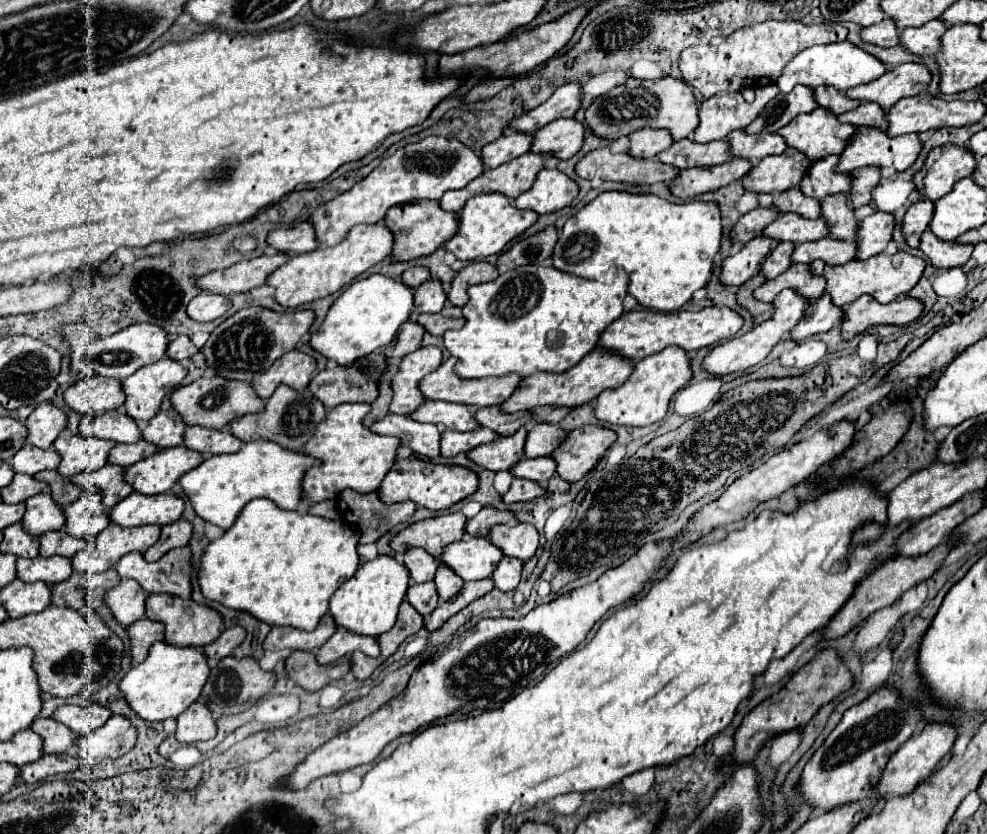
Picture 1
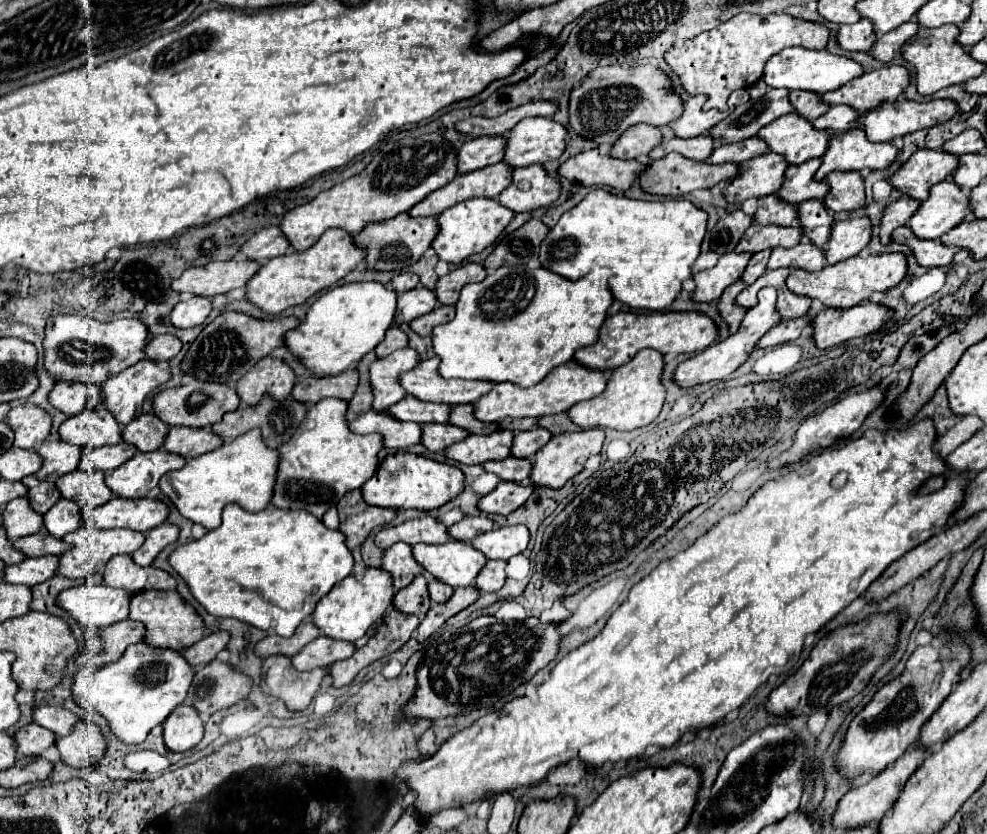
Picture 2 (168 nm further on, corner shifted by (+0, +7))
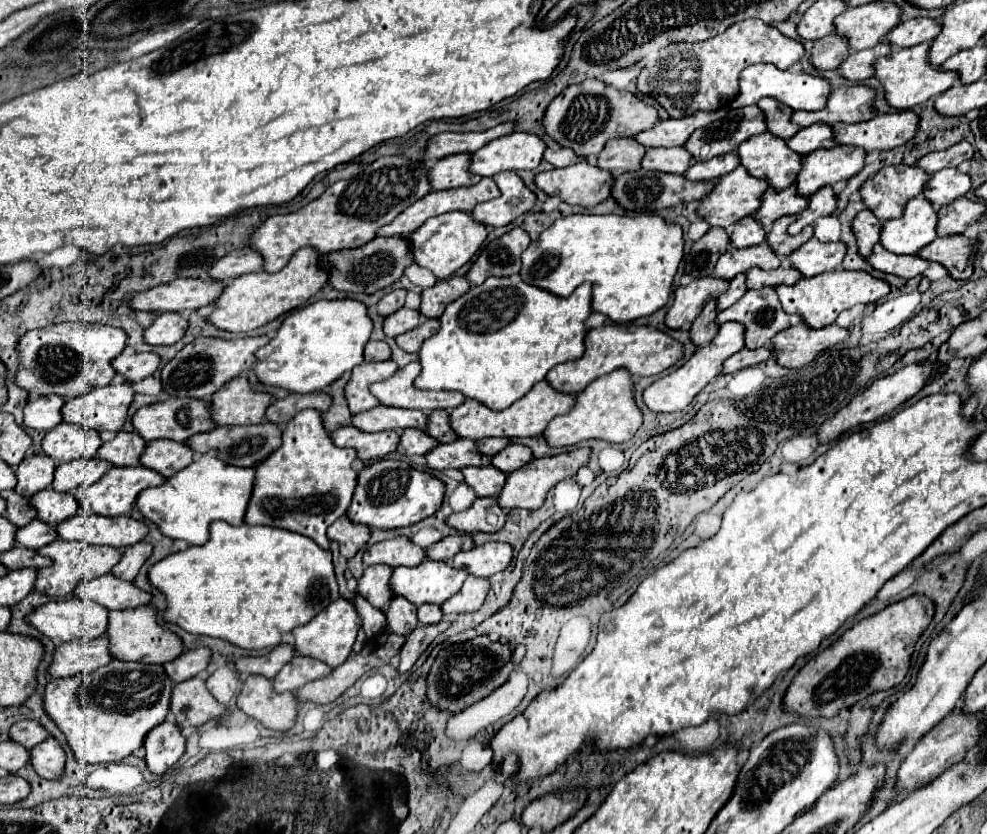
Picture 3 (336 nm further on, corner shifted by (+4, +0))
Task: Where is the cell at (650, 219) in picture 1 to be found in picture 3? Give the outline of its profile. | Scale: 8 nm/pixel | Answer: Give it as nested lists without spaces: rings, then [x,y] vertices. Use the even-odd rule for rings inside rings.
[[[574,213],[558,219],[522,253],[522,279],[558,297],[570,295],[580,283],[592,283],[592,309],[610,317],[614,323],[630,323],[662,309],[672,293],[674,275],[684,257],[682,227],[668,223],[662,215],[588,215]]]

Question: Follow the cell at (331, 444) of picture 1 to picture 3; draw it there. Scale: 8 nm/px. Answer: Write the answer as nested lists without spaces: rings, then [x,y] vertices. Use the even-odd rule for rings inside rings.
[[[318,409],[300,411],[284,429],[282,445],[268,459],[256,465],[256,481],[254,481],[254,497],[250,499],[250,507],[246,511],[246,523],[252,525],[272,525],[282,527],[300,535],[312,535],[320,547],[330,547],[326,537],[326,529],[346,513],[352,501],[352,493],[358,483],[358,471],[354,469],[354,461],[358,461],[356,449],[336,447],[332,443],[330,433],[324,427],[322,413]]]

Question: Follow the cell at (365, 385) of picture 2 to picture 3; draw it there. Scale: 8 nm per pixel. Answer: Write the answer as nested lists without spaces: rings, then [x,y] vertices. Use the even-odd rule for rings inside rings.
[[[332,385],[330,395],[334,397],[334,407],[330,407],[328,413],[324,413],[324,427],[326,427],[326,431],[336,431],[342,425],[350,425],[352,413],[350,413],[350,407],[346,403],[346,397],[338,395],[336,385]]]

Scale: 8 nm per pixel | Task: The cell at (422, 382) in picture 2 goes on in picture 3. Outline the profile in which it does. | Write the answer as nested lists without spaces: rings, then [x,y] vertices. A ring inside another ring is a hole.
[[[410,363],[398,369],[390,379],[370,385],[370,391],[380,399],[382,405],[436,411],[436,409],[454,409],[466,397],[460,391],[422,391],[414,387],[414,379],[420,375],[420,363]]]

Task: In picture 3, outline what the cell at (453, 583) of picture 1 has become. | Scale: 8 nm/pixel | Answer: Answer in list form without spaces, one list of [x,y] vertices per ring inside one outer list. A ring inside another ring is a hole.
[[[424,603],[424,605],[418,607],[418,619],[420,619],[420,623],[424,623],[424,625],[438,623],[442,617],[444,617],[444,613],[442,613],[442,607],[440,607],[440,605]]]

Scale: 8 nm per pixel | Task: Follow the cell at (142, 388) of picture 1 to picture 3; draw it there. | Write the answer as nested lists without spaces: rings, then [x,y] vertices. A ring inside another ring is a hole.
[[[132,381],[110,383],[108,387],[94,389],[88,395],[66,401],[62,407],[63,421],[76,423],[84,429],[118,433],[126,423],[134,393]]]

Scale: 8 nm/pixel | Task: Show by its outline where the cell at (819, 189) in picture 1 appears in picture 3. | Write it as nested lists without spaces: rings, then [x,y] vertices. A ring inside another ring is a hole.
[[[790,185],[786,191],[776,191],[776,189],[768,187],[768,191],[764,193],[764,201],[762,201],[762,205],[754,217],[766,229],[770,229],[778,217],[796,215],[796,213],[804,211],[806,207],[808,207],[808,199],[798,195],[796,185]]]

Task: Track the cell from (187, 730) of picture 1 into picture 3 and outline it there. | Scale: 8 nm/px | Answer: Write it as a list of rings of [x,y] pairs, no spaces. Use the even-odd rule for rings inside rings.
[[[164,721],[146,735],[144,747],[148,769],[160,775],[184,755],[186,737],[182,735],[182,729],[178,729],[174,721]]]

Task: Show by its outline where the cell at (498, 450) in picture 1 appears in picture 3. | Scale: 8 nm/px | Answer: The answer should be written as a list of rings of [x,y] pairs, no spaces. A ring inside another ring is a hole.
[[[456,439],[454,443],[440,445],[426,455],[430,469],[464,469],[464,467],[484,467],[490,465],[490,457],[480,455],[476,443],[470,439]]]

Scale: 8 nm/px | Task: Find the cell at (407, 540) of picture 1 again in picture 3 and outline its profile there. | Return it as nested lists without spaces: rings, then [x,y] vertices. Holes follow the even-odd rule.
[[[394,537],[388,541],[374,543],[364,553],[364,565],[386,563],[390,567],[406,565],[416,567],[426,559],[426,549],[416,545],[410,537]]]

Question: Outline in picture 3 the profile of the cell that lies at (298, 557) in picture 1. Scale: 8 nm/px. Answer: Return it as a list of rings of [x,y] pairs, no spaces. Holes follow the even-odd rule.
[[[214,521],[210,525],[210,539],[204,545],[188,547],[158,561],[150,571],[148,579],[154,587],[164,591],[168,599],[166,621],[180,625],[184,631],[194,635],[220,637],[244,649],[274,649],[280,645],[284,633],[294,627],[308,623],[316,617],[332,599],[336,599],[336,587],[330,593],[324,583],[336,581],[332,551],[318,547],[310,537],[294,531],[266,527],[266,525],[228,525]]]

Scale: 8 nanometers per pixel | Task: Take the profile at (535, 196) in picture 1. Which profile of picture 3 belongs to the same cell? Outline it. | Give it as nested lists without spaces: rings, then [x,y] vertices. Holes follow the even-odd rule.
[[[502,171],[502,175],[494,175],[494,181],[500,187],[500,197],[478,203],[472,211],[480,223],[486,223],[488,227],[504,227],[536,205],[536,195],[526,187],[518,173]]]

